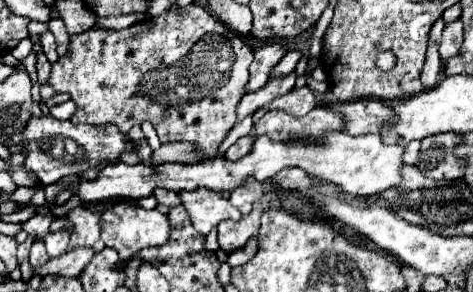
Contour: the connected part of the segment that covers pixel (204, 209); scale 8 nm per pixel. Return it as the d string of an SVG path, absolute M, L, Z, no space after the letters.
M195 189L195 191L179 191L181 203L191 215L193 227L207 235L215 225L219 225L225 219L239 221L241 213L219 193L207 191L207 189Z

